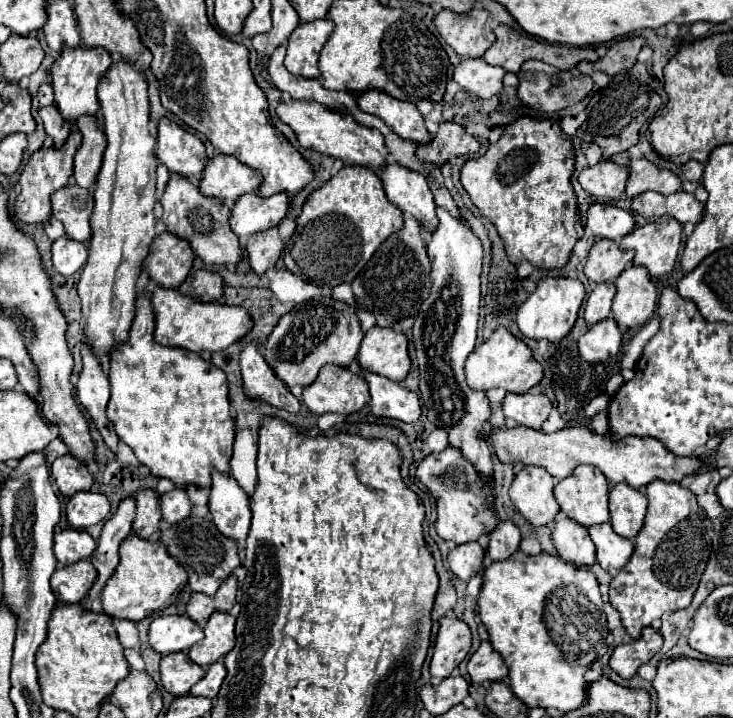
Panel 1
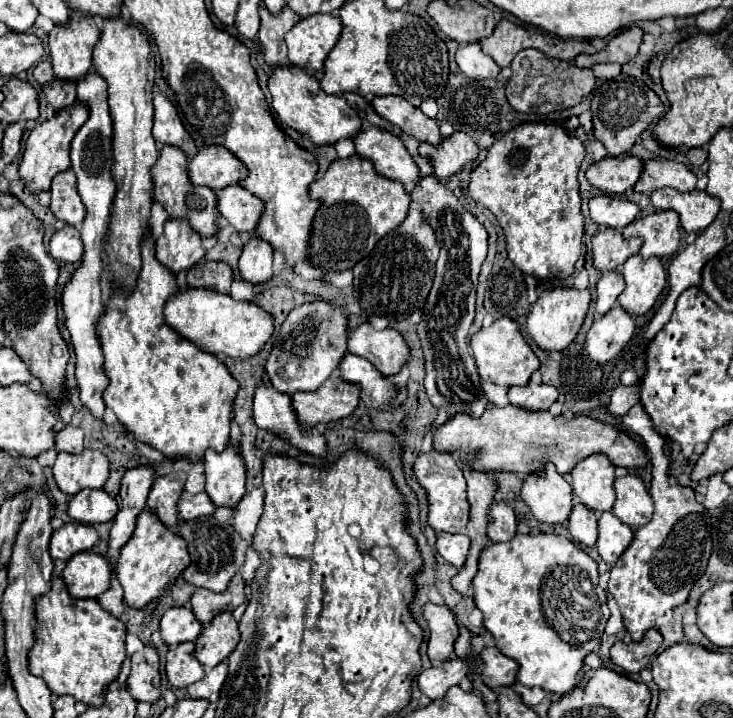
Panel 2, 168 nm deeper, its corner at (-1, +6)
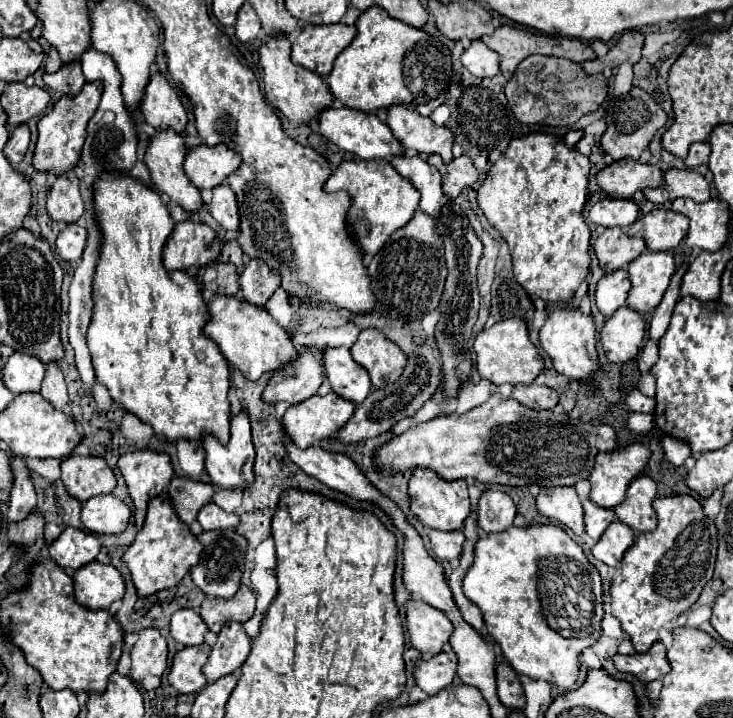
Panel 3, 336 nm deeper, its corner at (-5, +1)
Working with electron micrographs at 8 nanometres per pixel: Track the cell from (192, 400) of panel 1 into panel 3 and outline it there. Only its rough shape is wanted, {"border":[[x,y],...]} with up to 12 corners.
{"border":[[92,183],[102,233],[88,349],[114,401],[196,439],[222,489],[254,481],[248,413],[162,265],[152,187]]}

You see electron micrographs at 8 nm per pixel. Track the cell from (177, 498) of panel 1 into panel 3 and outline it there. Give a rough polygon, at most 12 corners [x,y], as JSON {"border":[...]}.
{"border":[[214,503],[200,509],[204,531],[236,529],[240,517]]}

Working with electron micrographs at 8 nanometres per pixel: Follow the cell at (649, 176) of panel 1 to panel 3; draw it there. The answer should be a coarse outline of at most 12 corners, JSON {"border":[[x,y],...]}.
{"border":[[668,169],[664,185],[644,191],[658,205],[678,197],[698,203],[712,195],[710,183],[696,171]]}

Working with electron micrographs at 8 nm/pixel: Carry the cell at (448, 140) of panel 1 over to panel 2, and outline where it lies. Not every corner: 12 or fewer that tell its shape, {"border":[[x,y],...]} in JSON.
{"border":[[466,132],[438,146],[420,144],[438,178],[450,178],[478,158],[478,144]]}

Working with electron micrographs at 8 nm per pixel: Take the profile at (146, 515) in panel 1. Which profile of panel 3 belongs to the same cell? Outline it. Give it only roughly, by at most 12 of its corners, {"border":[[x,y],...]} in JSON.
{"border":[[174,477],[170,497],[190,525],[212,501],[210,483]]}

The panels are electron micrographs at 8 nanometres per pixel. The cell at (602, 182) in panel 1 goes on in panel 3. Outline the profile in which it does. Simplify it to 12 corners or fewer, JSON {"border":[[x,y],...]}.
{"border":[[620,159],[598,173],[614,199],[630,199],[660,187],[656,165]]}

